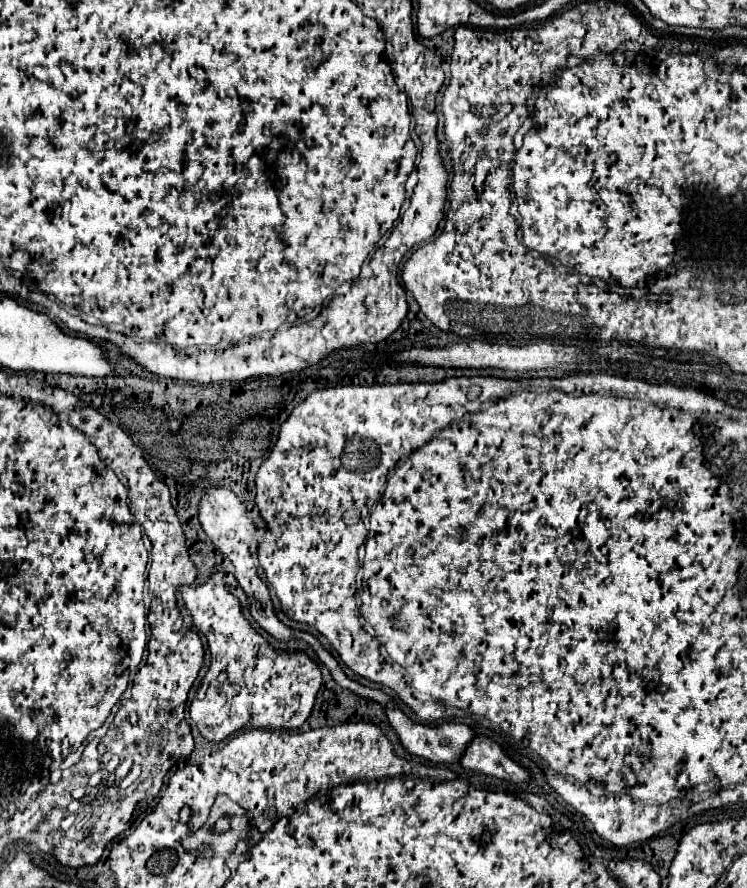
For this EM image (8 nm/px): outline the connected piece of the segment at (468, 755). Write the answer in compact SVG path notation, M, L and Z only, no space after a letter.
M475 736L467 744L465 752L461 754L459 764L463 768L479 770L483 774L509 780L509 782L517 782L517 784L531 780L531 774L523 766L519 766L515 760L511 760L503 752L503 748L487 736Z

